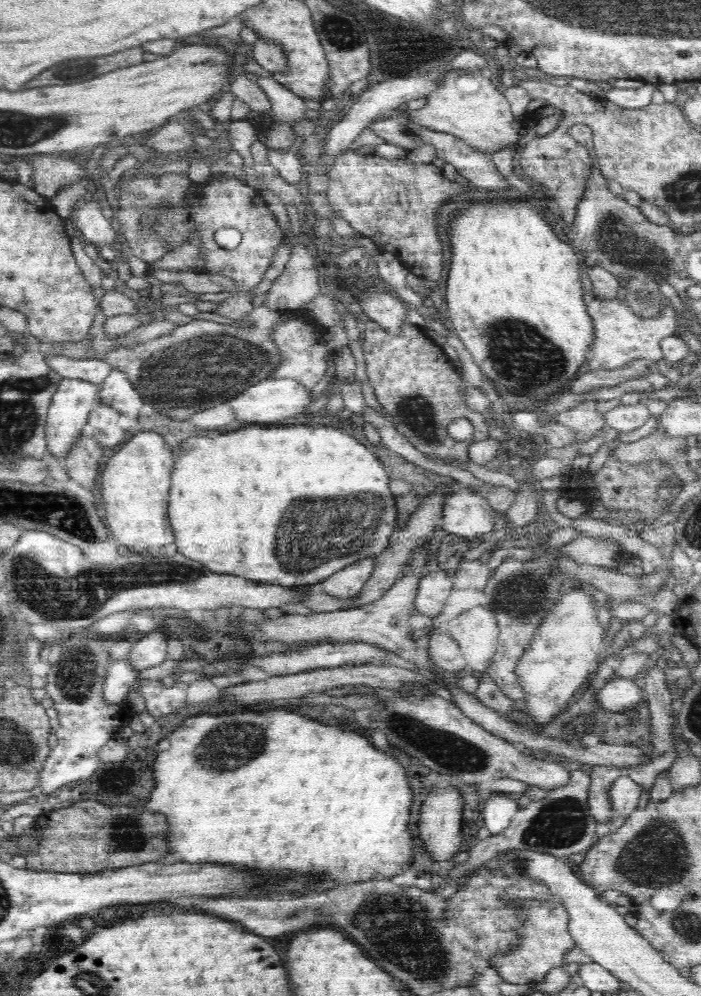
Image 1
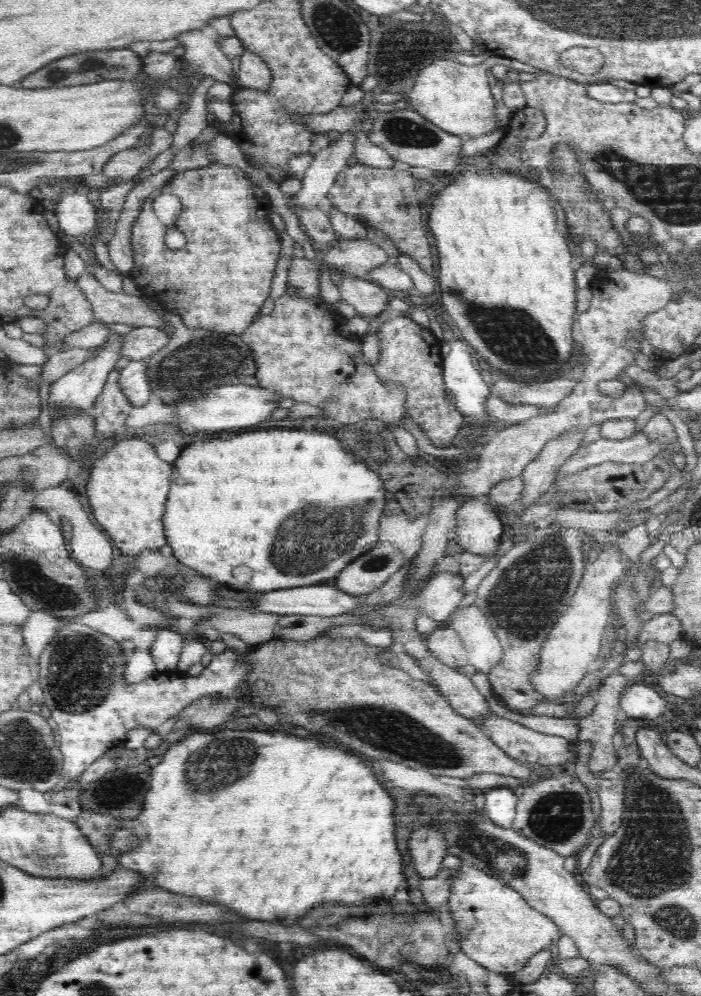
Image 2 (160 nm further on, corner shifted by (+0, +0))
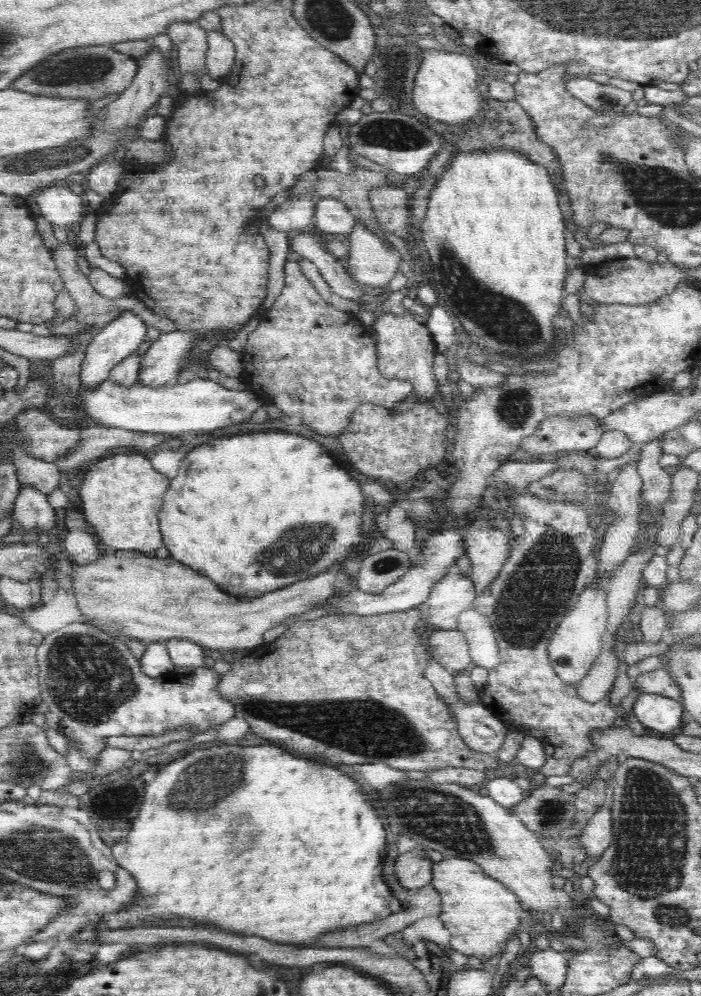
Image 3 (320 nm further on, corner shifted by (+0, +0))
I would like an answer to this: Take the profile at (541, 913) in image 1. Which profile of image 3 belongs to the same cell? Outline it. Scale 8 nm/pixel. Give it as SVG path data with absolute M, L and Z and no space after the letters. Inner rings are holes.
M444 857L432 865L431 871L433 877L430 883L441 898L438 915L450 932L450 944L454 950L486 961L504 950L504 940L508 940L510 934L532 928L536 924L540 926L540 920L530 920L528 912L520 908L519 898L514 892L486 874L474 861Z

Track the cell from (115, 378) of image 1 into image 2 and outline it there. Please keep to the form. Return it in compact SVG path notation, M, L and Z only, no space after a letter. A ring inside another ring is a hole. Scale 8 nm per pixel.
M132 361L120 369L120 387L134 406L144 406L152 398L150 379L146 376L146 361Z

